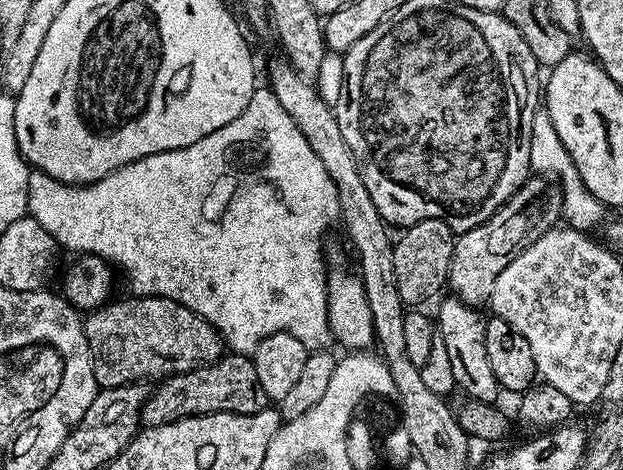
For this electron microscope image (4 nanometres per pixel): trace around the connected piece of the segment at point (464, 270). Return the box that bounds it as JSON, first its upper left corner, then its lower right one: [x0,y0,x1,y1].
[447,175,562,306]

